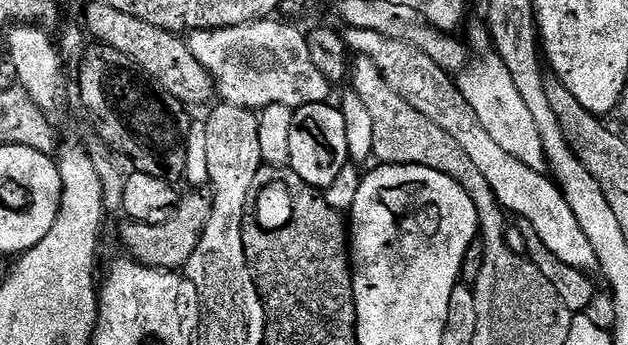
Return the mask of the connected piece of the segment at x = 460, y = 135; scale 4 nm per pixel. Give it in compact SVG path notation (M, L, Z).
M345 27L342 35L344 43L356 56L365 56L378 66L382 78L386 78L388 85L393 88L402 99L418 114L426 114L434 126L442 126L466 154L470 154L470 162L478 166L482 178L490 182L490 190L494 190L496 201L499 202L505 213L516 215L516 218L530 222L538 234L538 238L558 258L558 262L566 262L566 266L576 268L580 272L589 274L597 271L596 255L594 246L590 246L590 238L582 234L582 226L578 226L578 220L574 218L574 212L566 202L566 198L560 192L560 185L555 179L549 178L541 172L530 170L526 162L518 162L514 154L506 154L502 146L494 143L494 138L482 130L482 122L478 122L478 114L462 98L456 81L430 54L422 54L406 40L395 40L394 38L380 36L374 30L356 29Z

